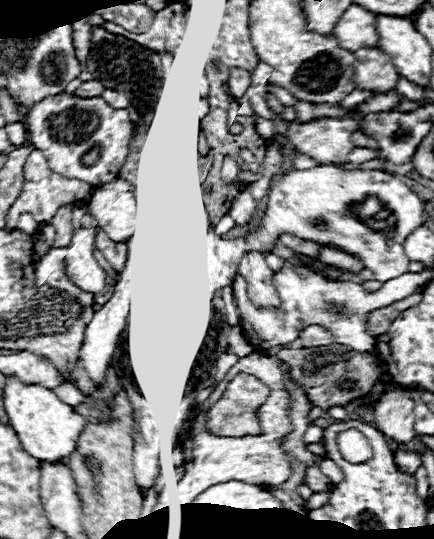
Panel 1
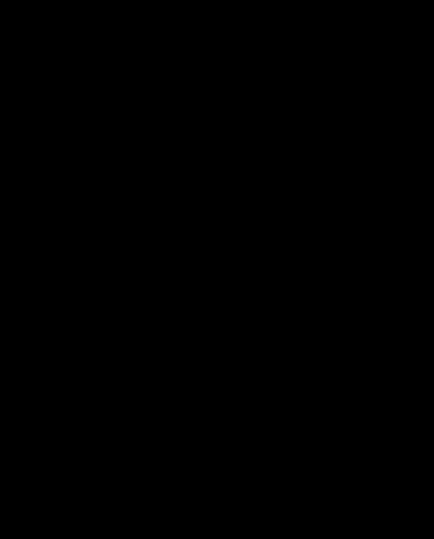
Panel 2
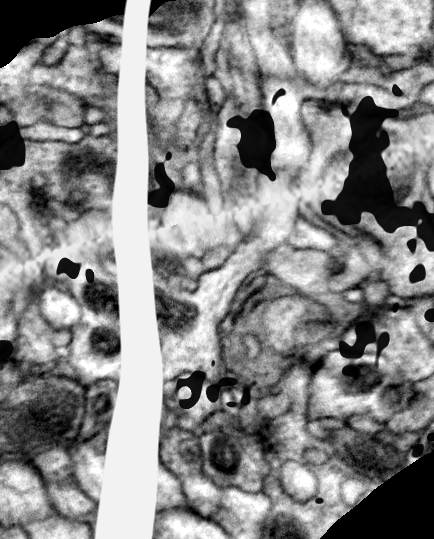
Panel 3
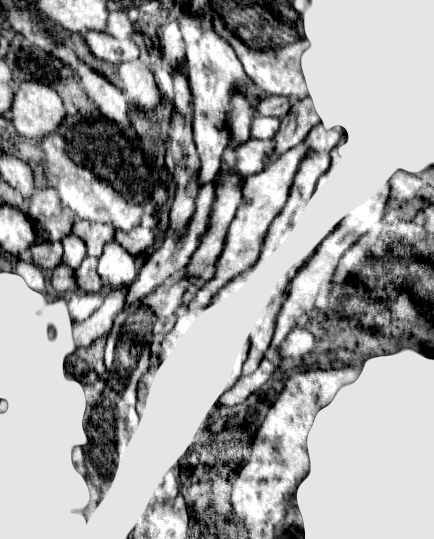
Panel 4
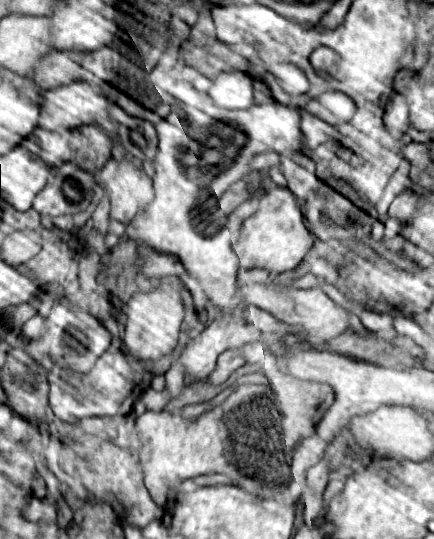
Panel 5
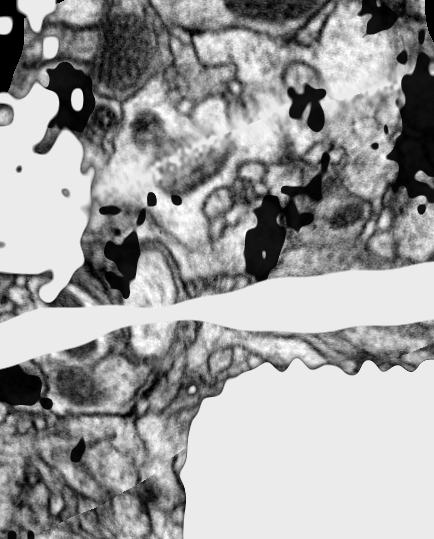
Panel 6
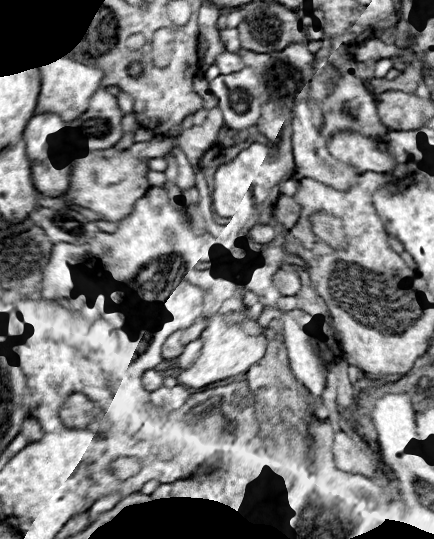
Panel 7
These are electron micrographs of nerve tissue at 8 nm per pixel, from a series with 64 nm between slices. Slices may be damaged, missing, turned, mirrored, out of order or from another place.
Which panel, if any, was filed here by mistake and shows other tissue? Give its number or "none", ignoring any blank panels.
4

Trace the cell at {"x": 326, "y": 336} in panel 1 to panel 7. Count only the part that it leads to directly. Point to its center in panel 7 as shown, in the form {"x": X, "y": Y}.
{"x": 172, "y": 399}

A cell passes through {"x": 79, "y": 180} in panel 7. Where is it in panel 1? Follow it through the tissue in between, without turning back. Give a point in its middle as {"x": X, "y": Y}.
{"x": 323, "y": 139}

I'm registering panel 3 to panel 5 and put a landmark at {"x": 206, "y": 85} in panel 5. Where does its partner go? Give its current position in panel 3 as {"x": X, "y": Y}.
{"x": 64, "y": 329}

